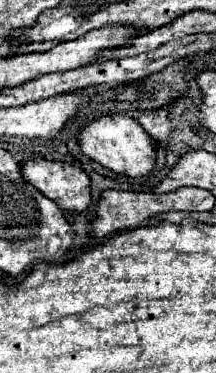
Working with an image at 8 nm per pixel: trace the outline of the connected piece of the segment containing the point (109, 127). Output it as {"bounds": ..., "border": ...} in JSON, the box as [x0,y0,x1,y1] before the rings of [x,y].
{"bounds":[80,115,156,177],"border":[[[112,115],[102,117],[86,125],[80,133],[80,147],[86,157],[100,163],[102,167],[128,175],[128,177],[144,177],[154,171],[156,165],[156,149],[152,143],[152,137],[142,129],[138,121],[134,121],[128,115]]]}

